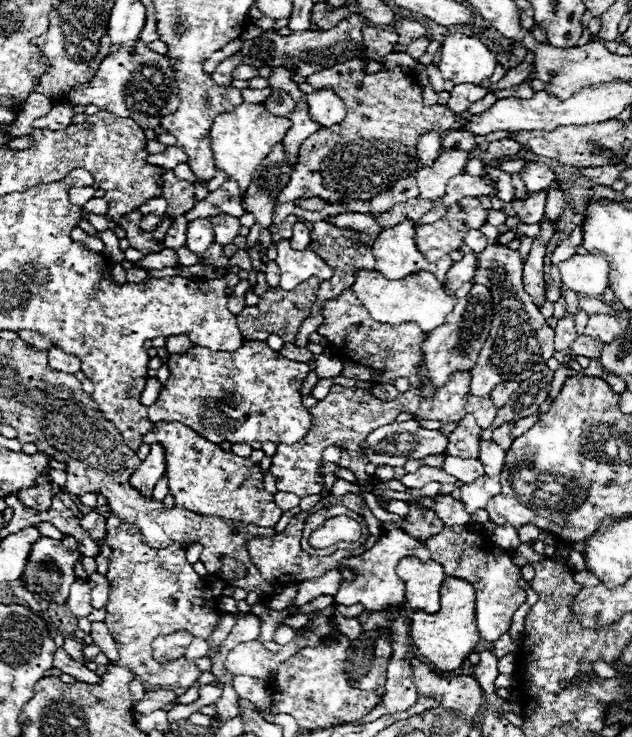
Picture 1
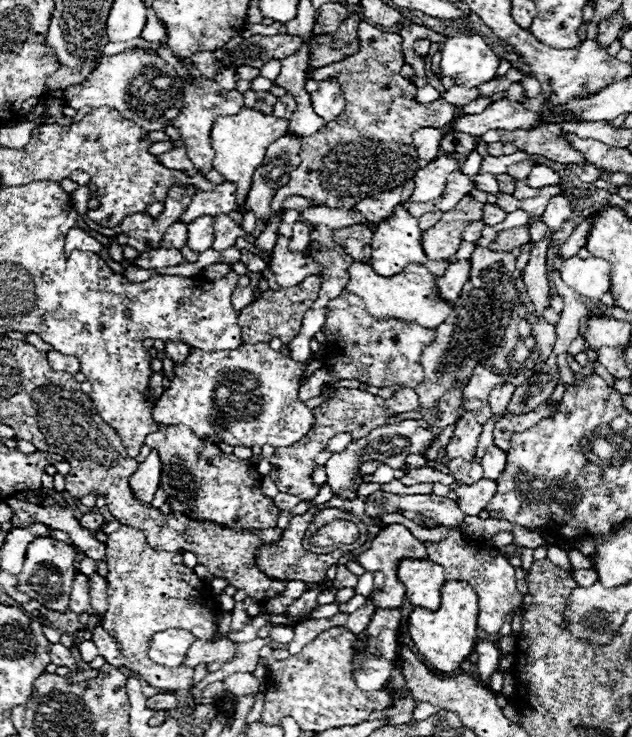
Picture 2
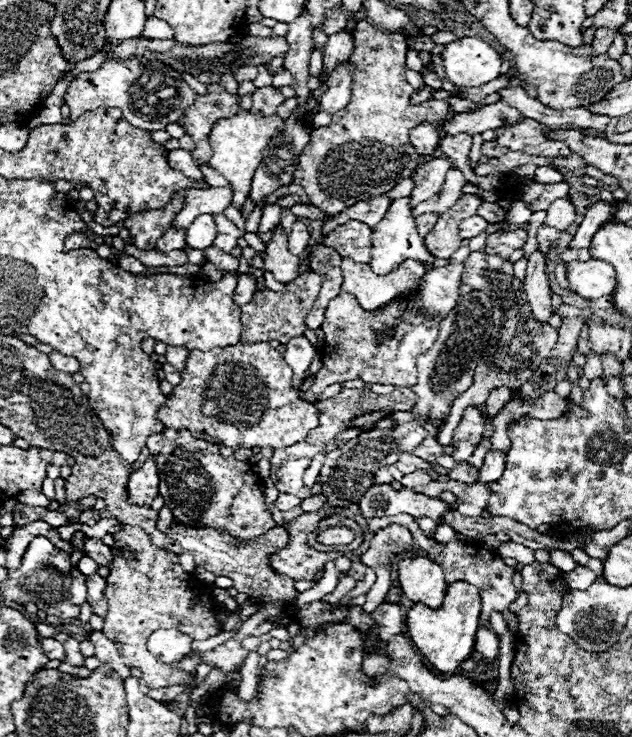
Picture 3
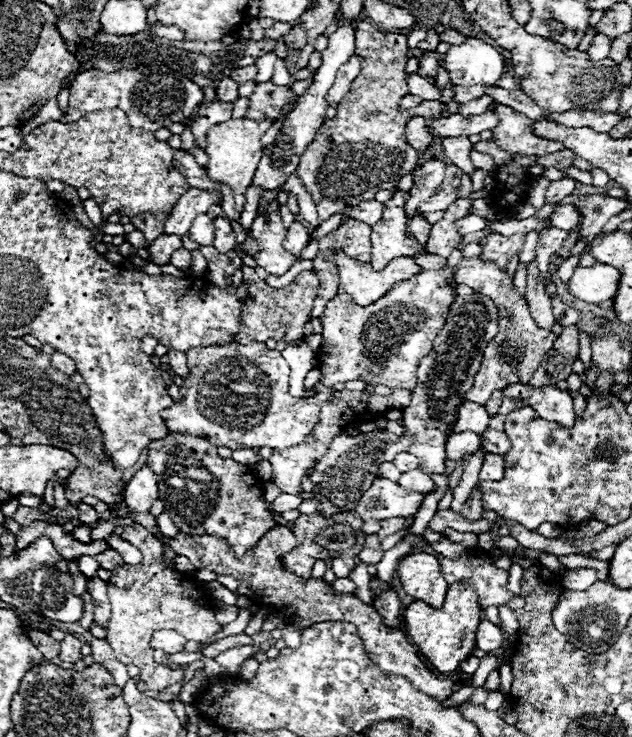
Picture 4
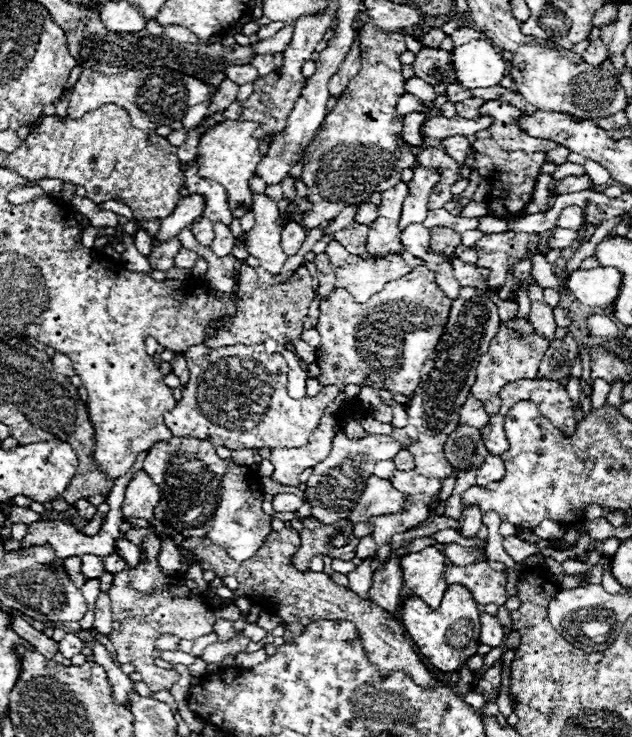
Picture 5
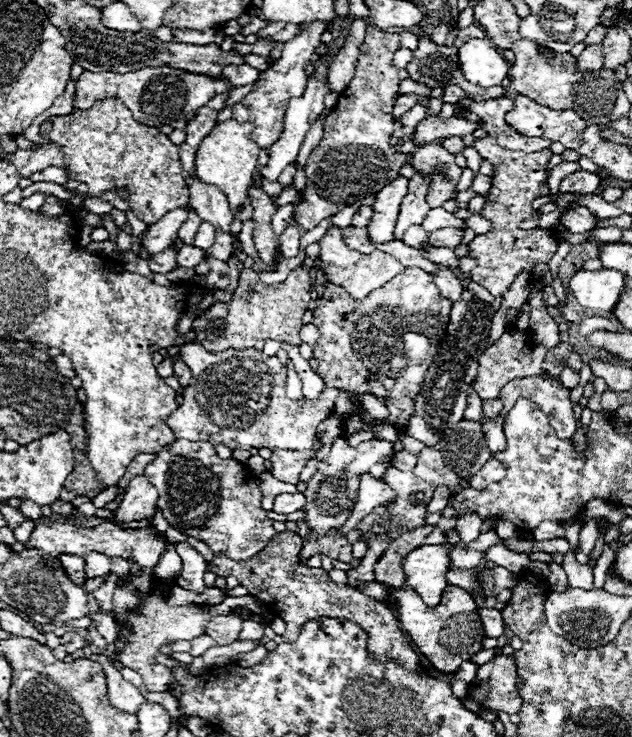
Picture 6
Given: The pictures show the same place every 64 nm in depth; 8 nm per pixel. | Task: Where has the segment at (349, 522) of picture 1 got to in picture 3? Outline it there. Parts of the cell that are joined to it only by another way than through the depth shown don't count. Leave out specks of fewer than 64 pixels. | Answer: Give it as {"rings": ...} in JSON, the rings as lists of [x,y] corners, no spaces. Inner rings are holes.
{"rings":[[[332,526],[318,534],[318,542],[322,542],[324,545],[349,544],[352,540],[354,540],[352,530],[343,526]]]}

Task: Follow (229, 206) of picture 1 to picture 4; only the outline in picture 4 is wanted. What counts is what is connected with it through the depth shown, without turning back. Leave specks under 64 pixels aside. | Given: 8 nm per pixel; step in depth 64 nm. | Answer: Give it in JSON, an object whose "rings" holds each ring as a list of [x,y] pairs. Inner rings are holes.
{"rings":[[[188,190],[188,194],[184,194],[184,198],[180,198],[172,210],[172,214],[168,216],[168,222],[164,224],[164,234],[186,234],[192,220],[198,214],[204,214],[214,202],[218,200],[218,194],[214,192],[206,192],[206,190]]]}

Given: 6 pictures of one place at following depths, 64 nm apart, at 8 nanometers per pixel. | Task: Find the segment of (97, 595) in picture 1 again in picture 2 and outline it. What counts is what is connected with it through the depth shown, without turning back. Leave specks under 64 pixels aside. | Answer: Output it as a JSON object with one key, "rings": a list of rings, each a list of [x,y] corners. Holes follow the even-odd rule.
{"rings":[[[98,572],[88,576],[88,592],[90,592],[90,606],[102,616],[106,612],[106,578]]]}

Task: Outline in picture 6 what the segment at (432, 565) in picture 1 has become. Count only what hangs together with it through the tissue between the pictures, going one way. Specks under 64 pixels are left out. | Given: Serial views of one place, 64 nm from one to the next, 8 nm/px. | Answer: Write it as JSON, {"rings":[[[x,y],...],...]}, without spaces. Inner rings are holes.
{"rings":[[[428,544],[412,550],[404,560],[406,584],[420,594],[428,606],[438,606],[444,588],[448,586],[446,574],[450,570],[450,550],[442,544]]]}

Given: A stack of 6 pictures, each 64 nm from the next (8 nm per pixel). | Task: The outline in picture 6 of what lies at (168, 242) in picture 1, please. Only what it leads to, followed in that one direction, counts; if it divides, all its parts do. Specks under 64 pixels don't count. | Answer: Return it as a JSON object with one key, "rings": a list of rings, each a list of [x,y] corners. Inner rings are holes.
{"rings":[[[172,248],[162,250],[160,254],[154,254],[150,260],[150,270],[154,274],[168,274],[176,268],[176,252]]]}

